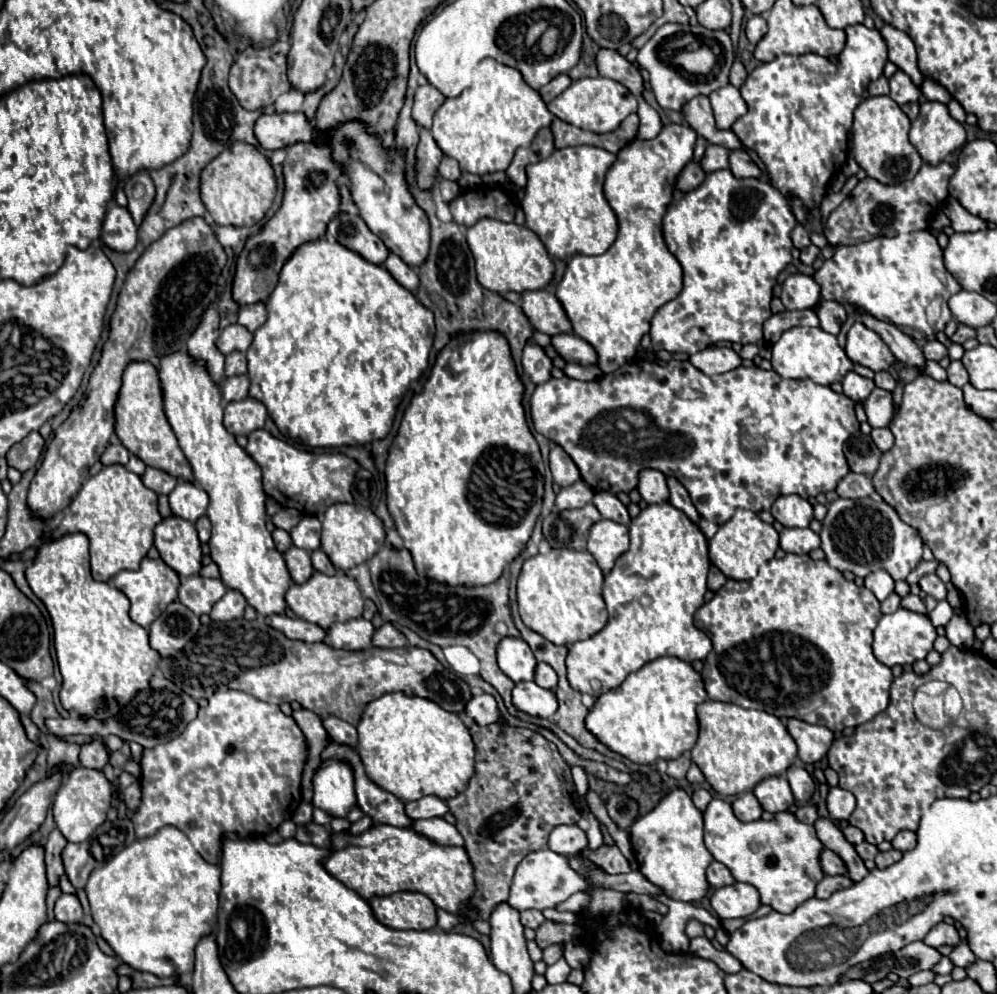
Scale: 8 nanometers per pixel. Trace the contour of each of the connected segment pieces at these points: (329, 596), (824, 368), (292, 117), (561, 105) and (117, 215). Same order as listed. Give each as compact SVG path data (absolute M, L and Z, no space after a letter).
M315 570L305 584L293 584L287 590L285 602L299 618L313 622L321 628L329 628L333 622L347 622L359 618L363 612L363 594L357 582L343 572L337 572L335 576L325 576Z
M791 328L783 332L783 336L773 344L771 356L773 370L783 378L803 380L809 378L815 384L831 386L833 382L841 382L847 372L851 372L853 362L847 358L845 350L837 344L833 334L823 332L821 328Z
M261 114L255 122L255 138L265 150L277 150L295 142L313 142L317 138L315 126L305 114Z
M599 76L599 78L581 78L581 80L575 80L565 92L561 92L555 100L551 100L547 104L547 108L557 118L561 118L563 122L569 122L573 126L579 126L583 130L611 132L629 114L637 112L637 98L623 84Z
M111 204L103 226L101 226L101 242L115 252L131 252L137 244L137 226L127 208Z

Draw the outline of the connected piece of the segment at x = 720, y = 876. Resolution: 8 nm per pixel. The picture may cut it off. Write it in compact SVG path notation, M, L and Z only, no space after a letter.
M711 862L709 868L707 868L707 882L713 886L713 888L721 888L721 886L729 886L735 882L735 878L731 876L731 872L719 864L719 862Z

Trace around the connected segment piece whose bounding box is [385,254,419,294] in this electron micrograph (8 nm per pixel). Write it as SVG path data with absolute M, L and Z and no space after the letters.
M389 254L387 262L385 262L385 268L403 288L407 288L409 292L415 294L415 288L419 288L419 276L411 266L407 266L399 256Z

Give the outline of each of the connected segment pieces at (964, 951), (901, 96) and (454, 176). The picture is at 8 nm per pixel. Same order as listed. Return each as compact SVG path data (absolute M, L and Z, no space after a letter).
M967 944L955 946L955 948L951 950L949 958L951 958L951 962L953 962L955 966L961 966L961 968L967 968L967 966L971 966L971 964L977 960L975 954L971 952L971 948L969 948Z
M897 70L891 78L889 78L889 86L891 86L891 98L903 106L907 102L919 102L923 92L919 86L913 84L913 80L903 72L903 70Z
M443 156L441 164L439 164L439 174L441 174L441 178L445 178L445 180L453 180L453 182L457 182L457 180L461 178L461 170L459 170L457 160Z

